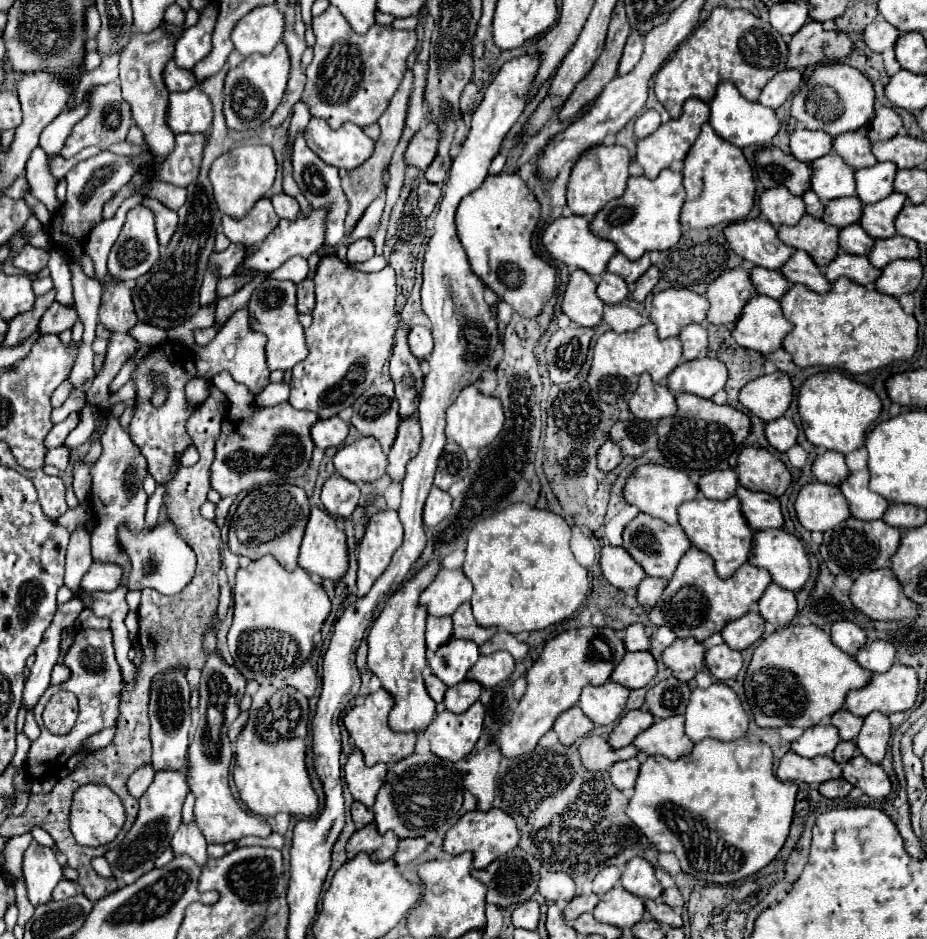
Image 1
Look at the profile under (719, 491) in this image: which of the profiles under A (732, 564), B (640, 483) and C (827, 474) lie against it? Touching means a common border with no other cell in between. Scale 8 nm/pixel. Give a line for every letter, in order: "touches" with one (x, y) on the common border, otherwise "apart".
A: touches (717, 499)
B: touches (698, 487)
C: apart

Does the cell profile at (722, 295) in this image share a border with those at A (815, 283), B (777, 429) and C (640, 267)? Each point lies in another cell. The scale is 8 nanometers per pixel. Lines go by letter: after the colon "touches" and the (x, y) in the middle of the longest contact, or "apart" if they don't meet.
A: apart
B: apart
C: apart

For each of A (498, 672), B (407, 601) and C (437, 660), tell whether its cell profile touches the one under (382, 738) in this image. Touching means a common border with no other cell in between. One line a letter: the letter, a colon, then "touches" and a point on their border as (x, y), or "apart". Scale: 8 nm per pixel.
A: apart
B: touches (390, 711)
C: apart

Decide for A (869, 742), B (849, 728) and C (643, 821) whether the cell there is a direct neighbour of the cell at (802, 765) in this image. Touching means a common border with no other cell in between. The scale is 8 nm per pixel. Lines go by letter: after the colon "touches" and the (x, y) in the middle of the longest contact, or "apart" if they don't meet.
A: apart
B: apart
C: touches (785, 780)

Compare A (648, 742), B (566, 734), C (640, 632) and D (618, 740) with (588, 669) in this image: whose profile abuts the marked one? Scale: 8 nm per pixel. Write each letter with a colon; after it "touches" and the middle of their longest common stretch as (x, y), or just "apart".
A: apart
B: touches (561, 714)
C: touches (623, 642)
D: apart

